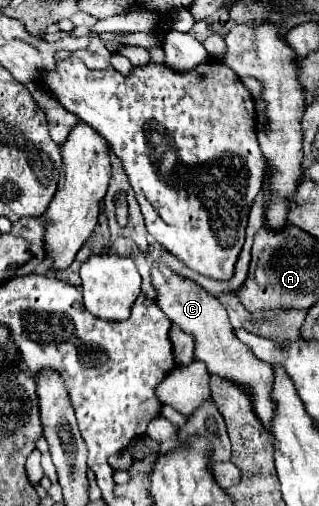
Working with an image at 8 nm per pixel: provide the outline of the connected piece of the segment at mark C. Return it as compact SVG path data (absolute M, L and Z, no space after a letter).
M153 264L151 278L153 278L153 286L157 290L159 308L169 316L169 320L173 324L177 324L183 332L187 332L195 338L195 358L207 366L209 374L217 374L217 376L233 382L235 386L241 386L249 394L259 422L267 430L271 430L271 422L273 422L275 408L277 408L273 402L273 396L271 396L273 382L275 382L273 366L261 362L249 350L249 346L245 346L245 344L241 344L241 340L237 340L237 336L233 334L233 326L229 324L227 310L221 306L221 302L217 298L207 294L203 288L199 288L191 280L173 274L167 266Z

